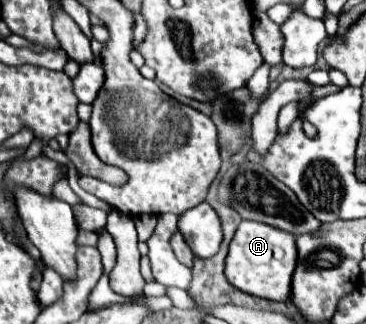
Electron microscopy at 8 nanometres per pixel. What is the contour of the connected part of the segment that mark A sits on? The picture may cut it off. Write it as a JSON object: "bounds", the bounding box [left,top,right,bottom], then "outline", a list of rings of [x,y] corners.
{"bounds":[225,221,295,301],"outline":[[[241,221],[225,259],[225,279],[243,293],[269,301],[287,301],[291,293],[291,275],[295,269],[295,237],[281,229],[257,221]]]}

